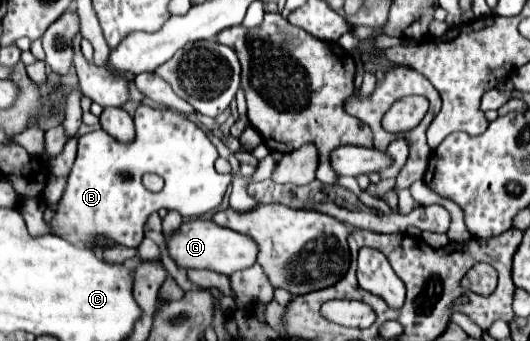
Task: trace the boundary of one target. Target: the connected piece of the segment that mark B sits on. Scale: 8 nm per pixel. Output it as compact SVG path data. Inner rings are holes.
M143 103L137 107L133 121L135 139L131 143L121 143L103 129L79 137L77 159L51 225L43 221L43 203L31 199L19 209L31 235L57 233L73 245L89 249L95 249L95 239L103 235L125 247L137 247L151 213L167 209L179 211L183 219L199 219L221 205L233 177L215 171L217 149L193 121L177 111L155 109ZM145 173L161 175L165 187L159 193L147 191L141 183Z

